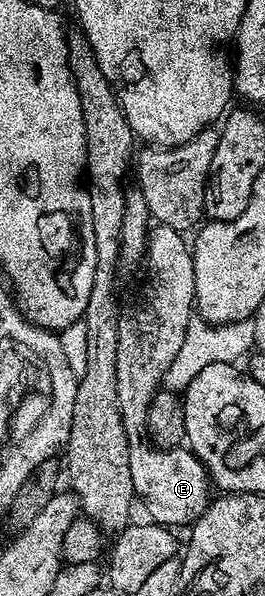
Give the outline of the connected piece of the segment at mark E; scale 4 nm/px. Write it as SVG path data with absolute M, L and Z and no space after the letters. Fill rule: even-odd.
M153 226L148 232L148 250L144 252L142 268L148 276L140 291L140 300L123 308L118 321L118 405L122 409L122 429L126 429L126 441L130 453L130 481L137 500L144 502L147 518L169 529L177 529L185 523L191 525L208 508L210 476L204 462L187 446L158 447L146 438L148 434L148 406L157 391L161 390L164 374L170 369L187 335L186 326L194 319L196 286L194 285L194 261L189 240L181 232L169 227Z

